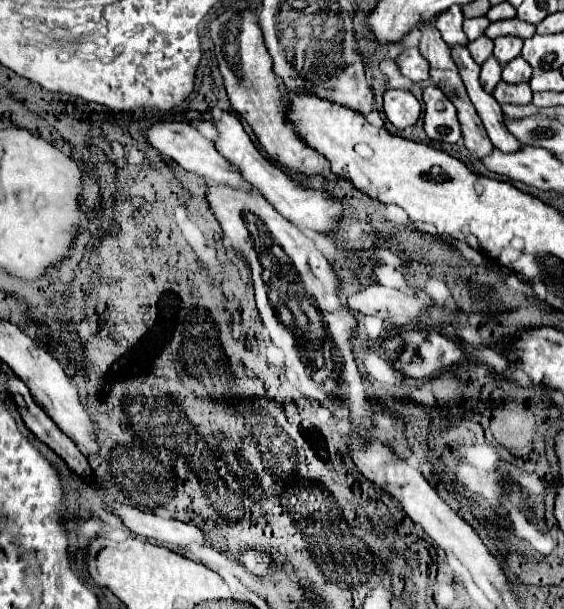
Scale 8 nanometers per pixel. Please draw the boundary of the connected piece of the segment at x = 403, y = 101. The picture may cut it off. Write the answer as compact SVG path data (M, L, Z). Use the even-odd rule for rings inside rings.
M389 89L383 95L383 109L387 119L399 129L403 131L409 125L415 125L419 115L421 115L421 105L419 101L413 97L413 93L403 91L403 89Z

